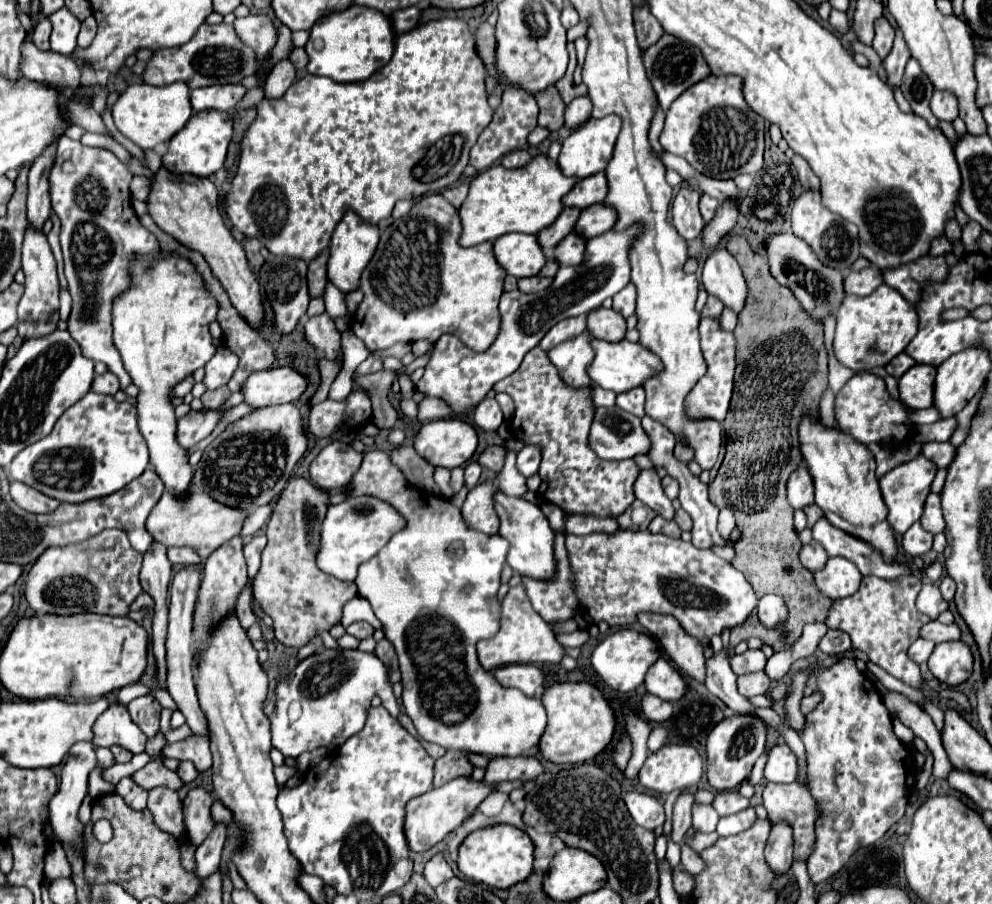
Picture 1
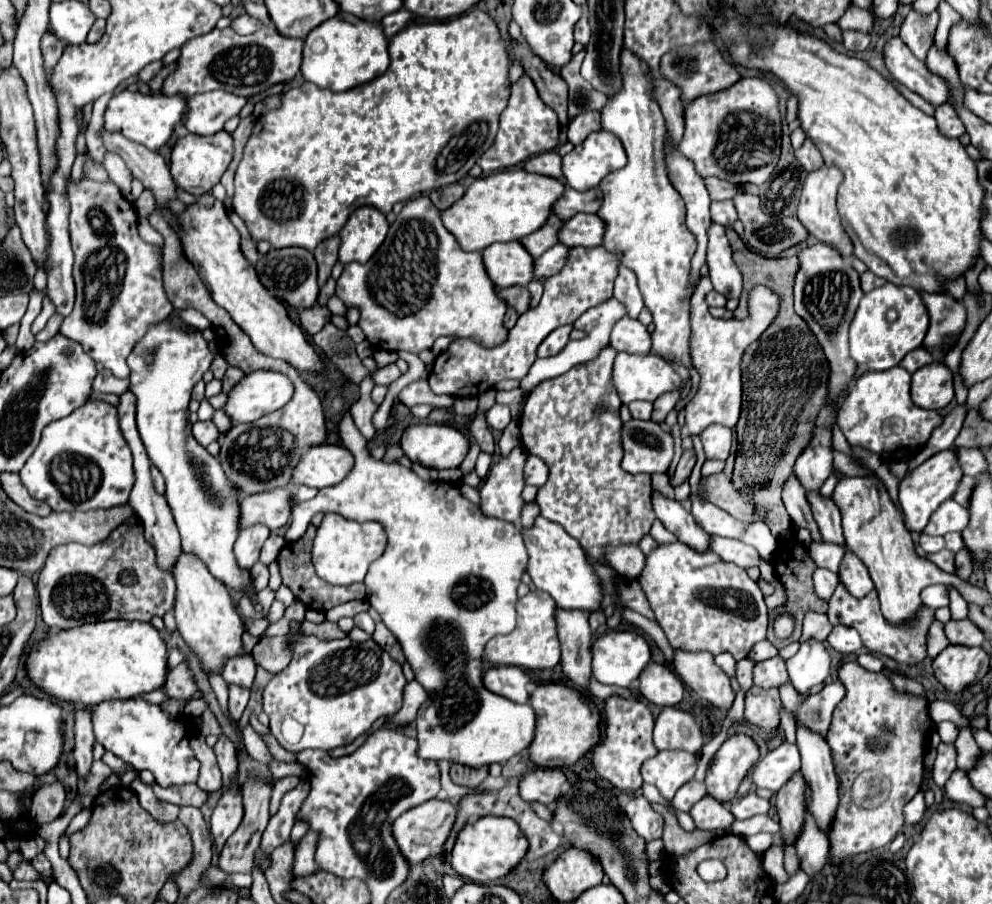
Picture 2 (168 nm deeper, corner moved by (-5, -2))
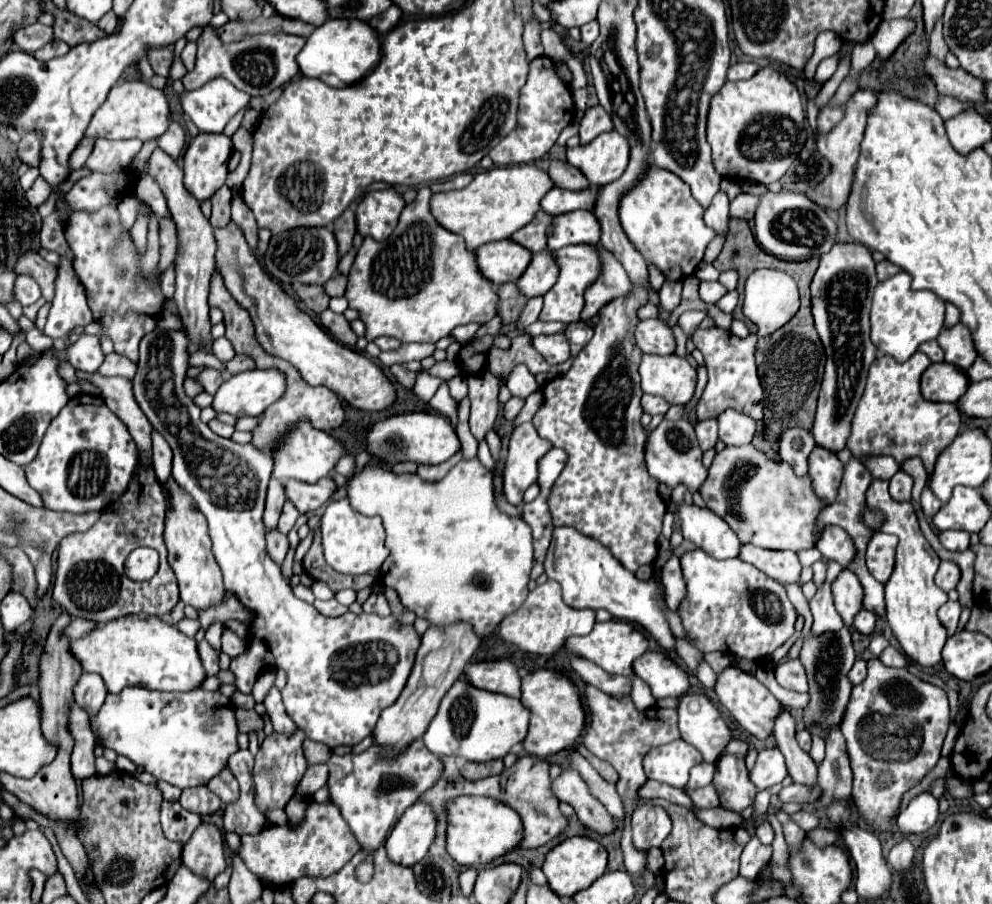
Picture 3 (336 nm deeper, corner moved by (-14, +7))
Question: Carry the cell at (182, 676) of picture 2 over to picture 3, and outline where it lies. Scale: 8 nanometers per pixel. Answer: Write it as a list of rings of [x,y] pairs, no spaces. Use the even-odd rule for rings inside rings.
[[[202,641],[198,643],[198,653],[200,653],[200,661],[202,661],[202,667],[206,671],[208,677],[216,675],[220,669],[218,669],[218,655],[216,651],[208,645],[208,641]]]

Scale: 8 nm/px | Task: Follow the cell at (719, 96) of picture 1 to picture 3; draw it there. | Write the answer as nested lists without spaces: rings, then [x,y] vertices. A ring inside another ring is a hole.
[[[760,69],[754,77],[746,81],[736,83],[726,81],[722,89],[712,97],[706,123],[706,139],[712,147],[712,163],[722,177],[768,185],[772,181],[778,181],[794,163],[796,155],[800,153],[806,141],[806,133],[802,129],[804,129],[804,113],[796,85],[778,71]]]

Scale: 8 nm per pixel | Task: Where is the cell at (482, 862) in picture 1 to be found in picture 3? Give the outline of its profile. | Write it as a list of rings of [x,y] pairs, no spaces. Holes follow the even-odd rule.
[[[460,797],[448,805],[448,839],[450,857],[466,867],[478,867],[496,861],[522,843],[522,821],[514,809],[490,797]]]

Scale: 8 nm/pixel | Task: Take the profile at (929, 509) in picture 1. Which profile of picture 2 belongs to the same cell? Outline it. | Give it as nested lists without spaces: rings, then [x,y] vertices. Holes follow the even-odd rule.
[[[955,500],[941,504],[941,508],[931,516],[923,534],[929,536],[945,536],[947,532],[961,532],[969,522],[967,508],[959,506]]]

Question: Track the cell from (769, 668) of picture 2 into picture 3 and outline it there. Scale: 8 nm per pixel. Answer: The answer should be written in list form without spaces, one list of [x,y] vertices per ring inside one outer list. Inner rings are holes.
[[[790,659],[784,663],[778,663],[774,667],[774,677],[776,681],[790,691],[808,691],[808,677],[804,671],[804,665],[800,663],[800,659]]]

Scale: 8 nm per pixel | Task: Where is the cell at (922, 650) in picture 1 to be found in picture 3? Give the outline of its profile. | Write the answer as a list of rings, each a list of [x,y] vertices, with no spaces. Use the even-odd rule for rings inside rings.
[[[948,601],[938,609],[938,619],[944,625],[948,637],[952,637],[958,631],[958,619],[960,619],[960,603],[958,601]]]

